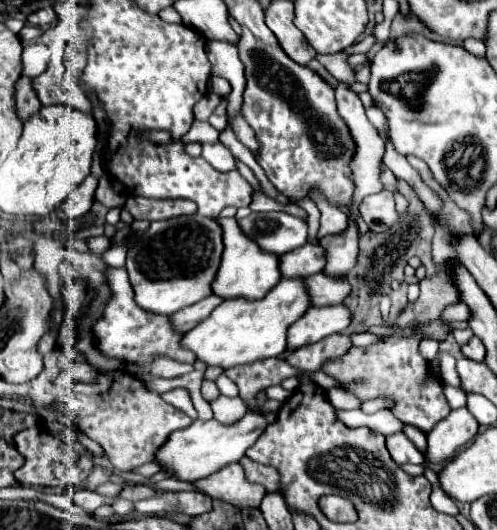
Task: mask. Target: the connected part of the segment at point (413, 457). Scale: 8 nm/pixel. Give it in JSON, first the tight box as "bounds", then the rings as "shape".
{"bounds":[387,432,425,464],"shape":[[[403,432],[387,436],[387,450],[391,452],[397,464],[425,464],[425,456]]]}

